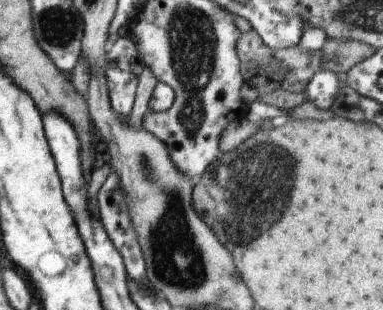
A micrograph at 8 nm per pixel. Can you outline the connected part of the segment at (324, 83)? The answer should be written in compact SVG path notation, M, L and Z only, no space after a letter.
M327 70L317 72L302 89L306 100L314 107L325 110L335 100L338 89L343 84L343 76L336 75Z

